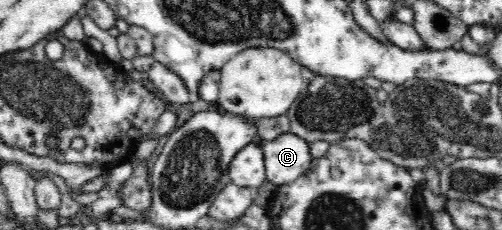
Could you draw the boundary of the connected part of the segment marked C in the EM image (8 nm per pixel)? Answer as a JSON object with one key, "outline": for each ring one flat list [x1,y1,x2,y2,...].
{"outline":[[284,133,261,143,267,180,276,187,299,180,312,165,310,143,294,133]]}

